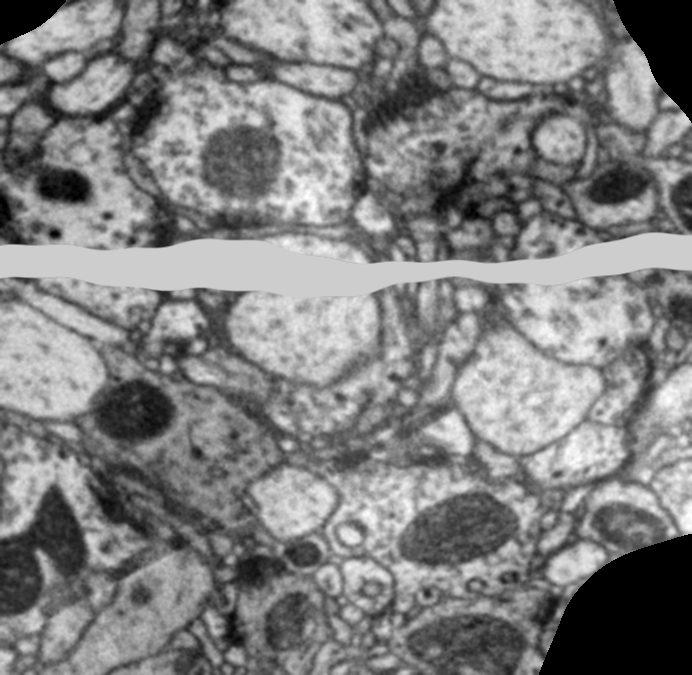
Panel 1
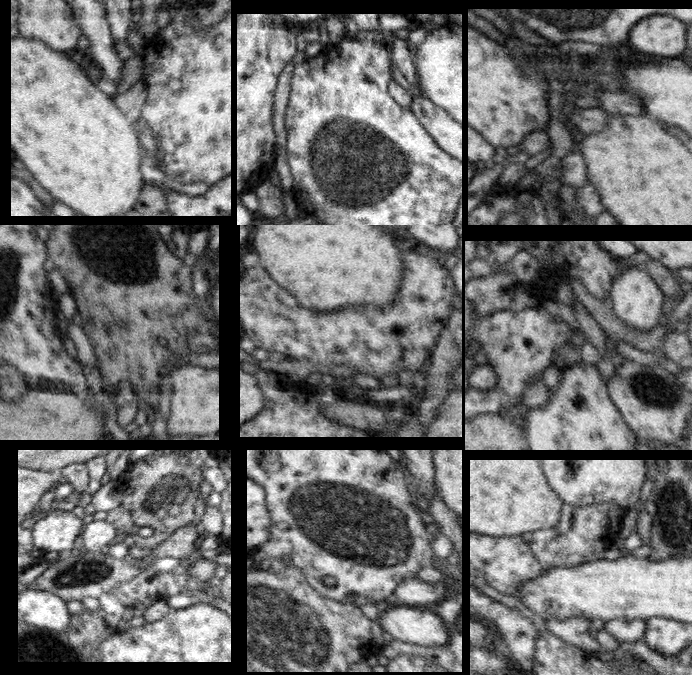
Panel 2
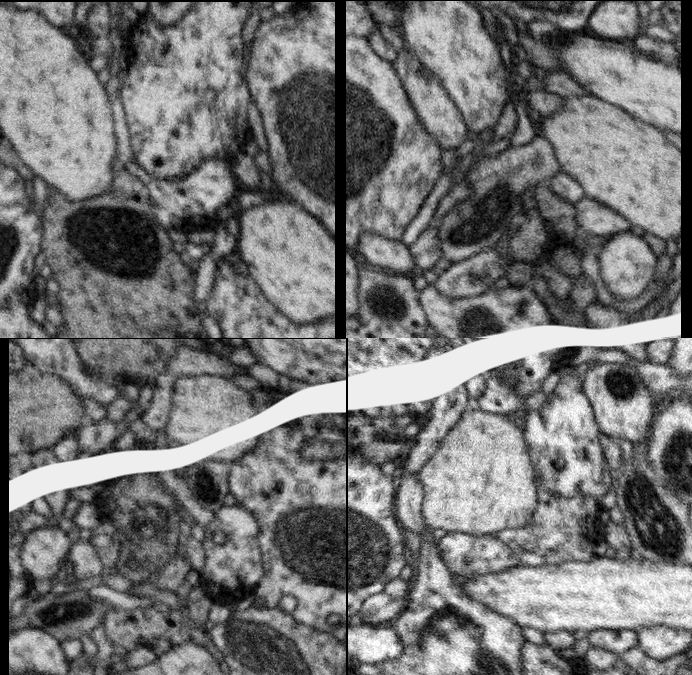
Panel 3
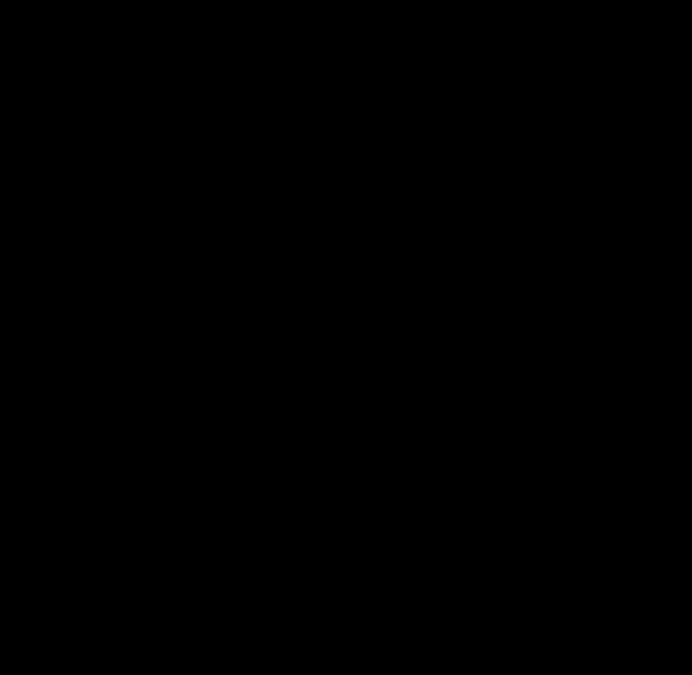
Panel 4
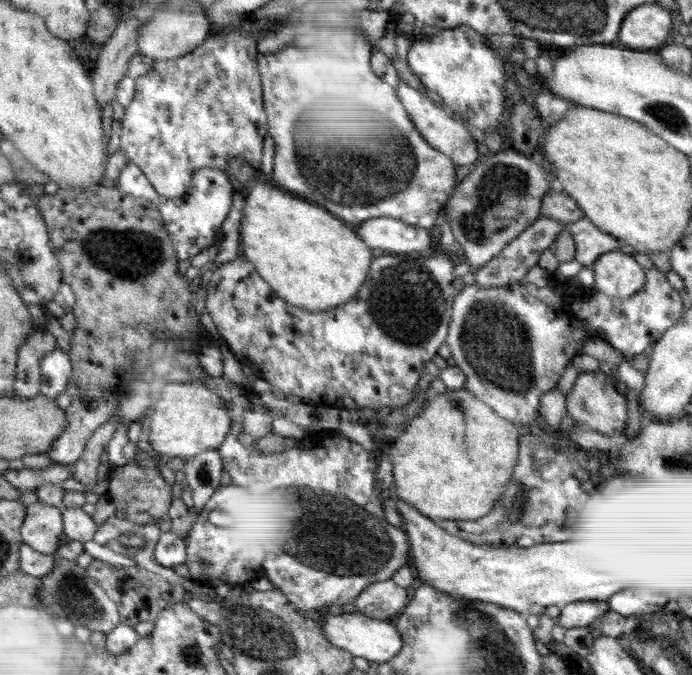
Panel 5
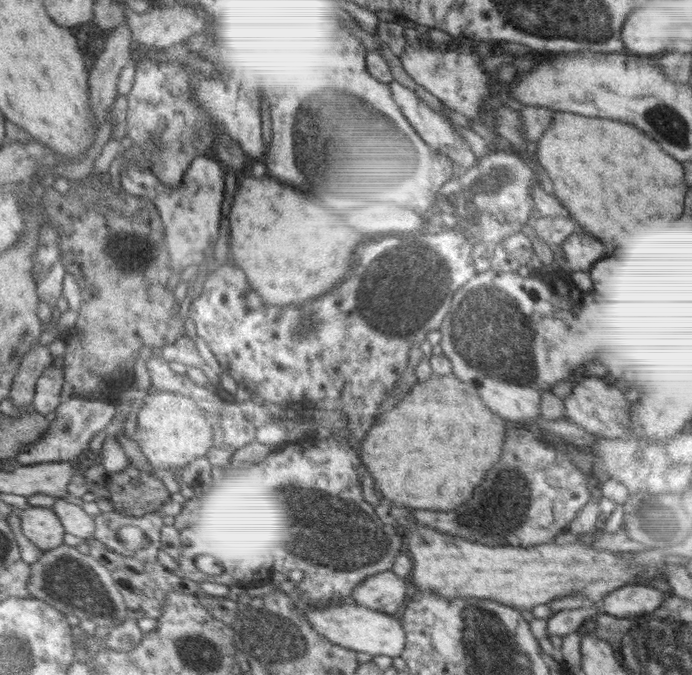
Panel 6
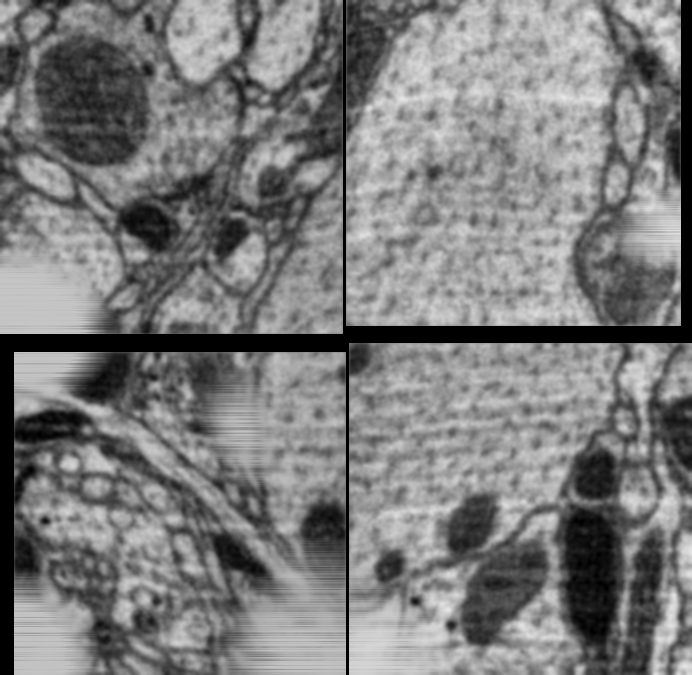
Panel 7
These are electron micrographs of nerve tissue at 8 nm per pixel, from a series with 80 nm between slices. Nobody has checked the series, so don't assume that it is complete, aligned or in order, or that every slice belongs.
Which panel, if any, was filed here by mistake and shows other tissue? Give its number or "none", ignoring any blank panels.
7

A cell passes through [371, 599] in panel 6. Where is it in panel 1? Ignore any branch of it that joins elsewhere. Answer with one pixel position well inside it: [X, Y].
[552, 540]

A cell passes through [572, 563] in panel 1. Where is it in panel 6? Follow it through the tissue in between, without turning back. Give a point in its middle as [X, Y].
[351, 626]

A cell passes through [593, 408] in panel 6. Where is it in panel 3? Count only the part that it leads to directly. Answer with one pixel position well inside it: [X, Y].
[621, 406]

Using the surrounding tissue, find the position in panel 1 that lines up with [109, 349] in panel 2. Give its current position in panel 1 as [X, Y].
[171, 503]

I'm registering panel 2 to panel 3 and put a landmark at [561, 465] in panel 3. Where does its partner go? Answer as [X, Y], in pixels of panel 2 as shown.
[586, 467]

